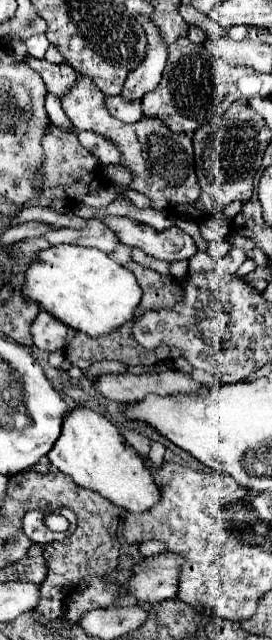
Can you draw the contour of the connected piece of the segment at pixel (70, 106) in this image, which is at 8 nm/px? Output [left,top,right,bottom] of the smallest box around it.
[63,76,199,210]

